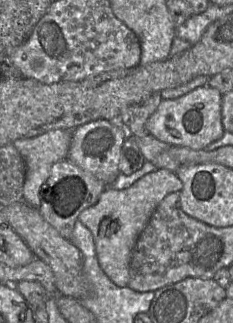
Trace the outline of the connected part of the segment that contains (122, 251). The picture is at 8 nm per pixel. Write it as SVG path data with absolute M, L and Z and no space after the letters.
M159 168L129 188L117 190L107 187L95 205L80 213L78 219L93 235L100 267L116 286L128 287L133 249L153 212L168 194L181 192L182 189L183 182L176 173Z

